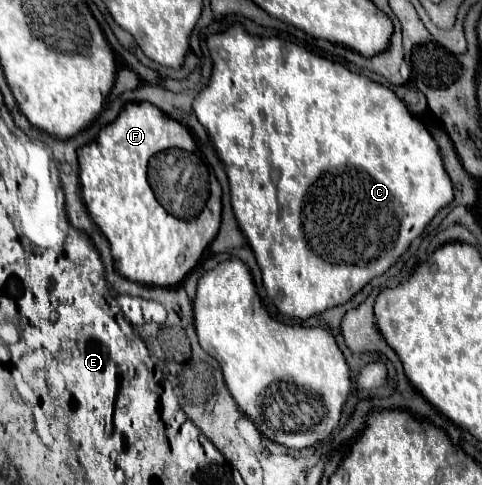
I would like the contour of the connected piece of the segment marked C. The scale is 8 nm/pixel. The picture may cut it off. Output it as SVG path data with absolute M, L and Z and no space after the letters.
M234 25L224 33L212 35L208 39L208 49L214 61L214 71L210 83L194 99L194 113L208 131L220 159L224 161L230 181L232 209L242 233L248 237L254 249L256 261L262 269L262 281L268 299L276 305L280 313L296 319L308 319L330 307L350 301L370 279L386 273L398 261L398 257L404 255L410 243L426 229L432 217L454 199L452 181L446 173L438 143L428 133L428 129L408 113L406 105L394 95L392 89L374 83L364 75L352 73L344 65L314 55L290 41L284 41L280 37L250 35L244 27Z

